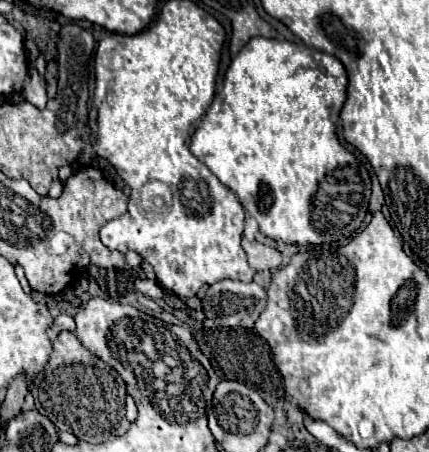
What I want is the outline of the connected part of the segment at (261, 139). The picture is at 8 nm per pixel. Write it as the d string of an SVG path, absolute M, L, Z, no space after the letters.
M253 37L231 61L223 89L199 119L191 153L231 189L265 237L293 245L349 239L363 223L371 179L335 135L347 73L329 53Z

